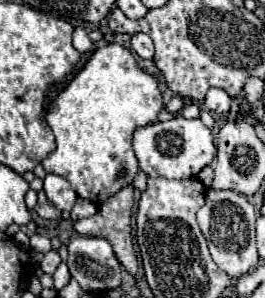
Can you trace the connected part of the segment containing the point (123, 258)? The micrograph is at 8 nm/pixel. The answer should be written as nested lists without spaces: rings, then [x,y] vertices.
[[[132,186],[122,188],[112,198],[102,202],[98,212],[90,218],[76,220],[74,228],[80,236],[98,236],[112,244],[118,260],[124,268],[134,276],[138,270],[136,254],[132,248],[132,234],[130,234],[130,216],[132,216],[134,194]]]

